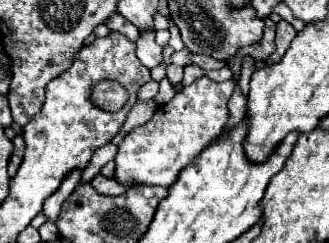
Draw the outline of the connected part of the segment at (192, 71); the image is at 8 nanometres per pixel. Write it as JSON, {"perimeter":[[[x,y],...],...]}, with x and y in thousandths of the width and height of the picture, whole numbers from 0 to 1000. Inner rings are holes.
{"perimeter":[[[571,267],[559,280],[559,313],[550,333],[556,358],[565,358],[587,342],[599,321],[614,317],[623,309],[617,284],[596,267]]]}

